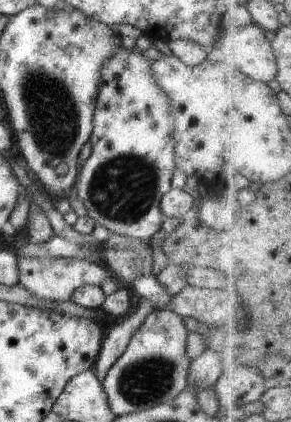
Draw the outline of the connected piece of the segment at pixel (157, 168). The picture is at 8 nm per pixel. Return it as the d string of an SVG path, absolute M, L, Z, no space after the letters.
M132 46L129 49L119 47L104 61L101 66L100 78L97 82L96 100L92 115L92 130L90 133L91 152L85 160L85 163L78 168L76 183L73 191L81 199L86 215L89 216L95 224L102 225L107 228L109 232L125 236L131 239L149 240L153 233L160 229L163 223L164 215L160 210L161 196L170 188L170 177L174 170L174 141L172 138L173 120L170 116L170 105L166 99L166 95L162 89L154 82L153 76L150 76L150 65L152 63L147 61L141 54L141 50L137 46Z

